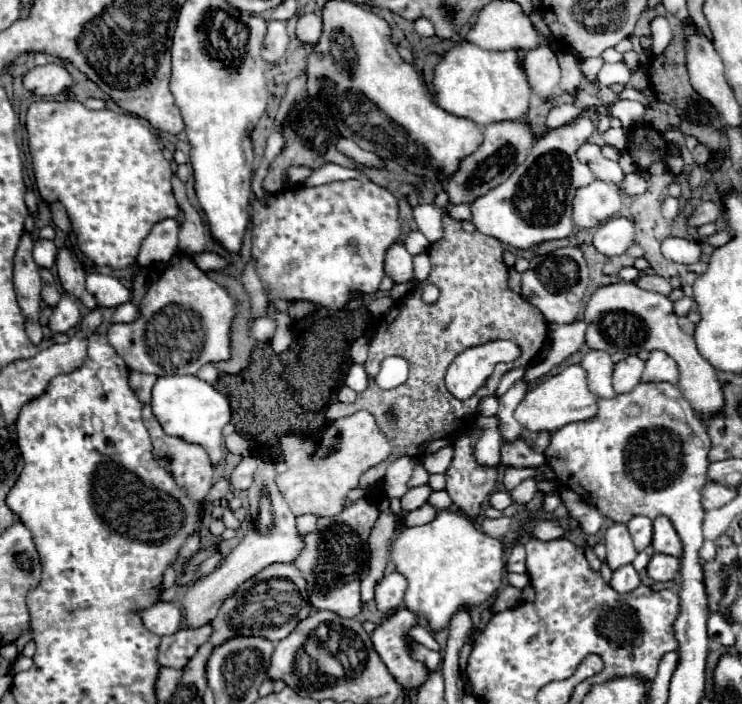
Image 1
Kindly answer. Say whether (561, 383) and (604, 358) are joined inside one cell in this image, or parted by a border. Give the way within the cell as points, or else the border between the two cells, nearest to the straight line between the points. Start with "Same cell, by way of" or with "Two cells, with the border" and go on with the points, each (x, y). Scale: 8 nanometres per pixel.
Two cells, with the border (577, 362), (586, 370), (587, 384), (590, 391), (599, 398)

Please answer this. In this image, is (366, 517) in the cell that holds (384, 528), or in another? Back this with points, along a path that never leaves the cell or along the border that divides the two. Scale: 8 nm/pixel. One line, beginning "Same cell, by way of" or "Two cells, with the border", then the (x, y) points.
Two cells, with the border (363, 605), (361, 604), (360, 595), (361, 580), (369, 570), (371, 555), (369, 536), (379, 515), (379, 509), (374, 497)

